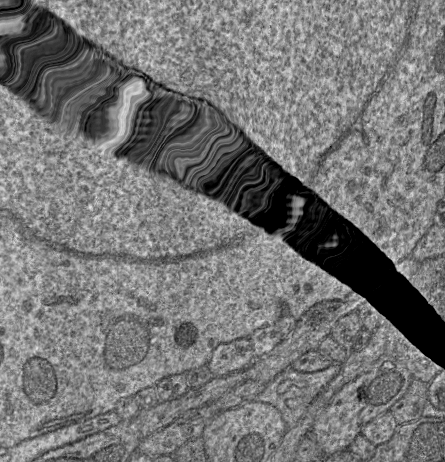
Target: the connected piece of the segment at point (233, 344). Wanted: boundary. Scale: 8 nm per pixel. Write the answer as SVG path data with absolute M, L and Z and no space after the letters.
M249 336L219 344L207 365L217 377L245 369L255 358Z

